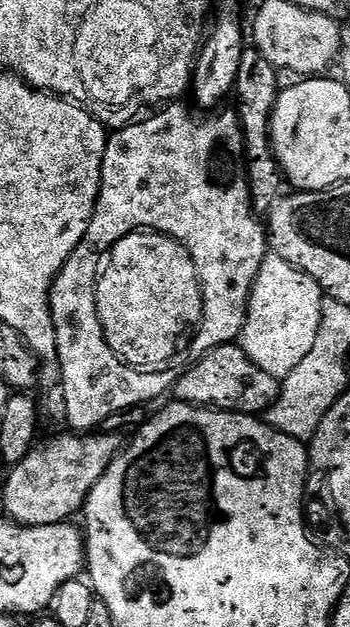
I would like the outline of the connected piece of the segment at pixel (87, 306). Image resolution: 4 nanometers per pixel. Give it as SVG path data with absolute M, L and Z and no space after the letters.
M168 104L163 108L157 109L153 118L145 117L143 120L137 120L131 126L121 126L115 132L109 133L108 143L106 144L106 156L102 160L102 180L100 181L100 195L96 201L96 211L92 213L90 224L86 228L86 236L82 236L82 240L78 244L78 248L74 248L74 252L66 260L66 264L60 269L60 275L56 277L56 282L52 285L52 294L48 297L50 300L50 308L52 309L52 319L54 320L54 332L56 333L56 356L58 359L58 374L62 379L64 377L64 410L68 413L68 422L73 431L76 432L92 432L97 428L103 427L104 421L110 416L121 414L123 410L135 410L143 407L144 402L148 402L151 398L156 398L163 392L164 386L160 382L151 382L149 375L144 372L137 372L133 367L120 361L120 357L110 348L110 344L105 340L102 332L102 324L98 320L98 308L96 307L96 279L98 277L98 265L96 261L103 259L111 254L112 249L118 244L118 240L122 240L126 236L137 232L155 232L165 234L174 240L178 240L178 244L182 244L186 248L186 252L190 252L190 256L194 260L194 268L198 268L200 273L200 287L204 293L204 318L200 321L199 326L194 331L194 337L190 342L191 357L198 359L204 354L209 354L214 348L226 346L235 343L243 332L244 322L248 318L249 298L251 297L252 285L255 284L259 269L262 268L263 260L270 253L268 245L268 235L266 226L263 221L260 222L255 218L252 204L252 191L248 187L247 173L242 172L236 167L236 161L241 161L244 154L244 133L240 127L240 118L236 114L235 109L225 108L217 109L215 112L196 112L200 114L191 114L184 106L176 106L180 104Z

